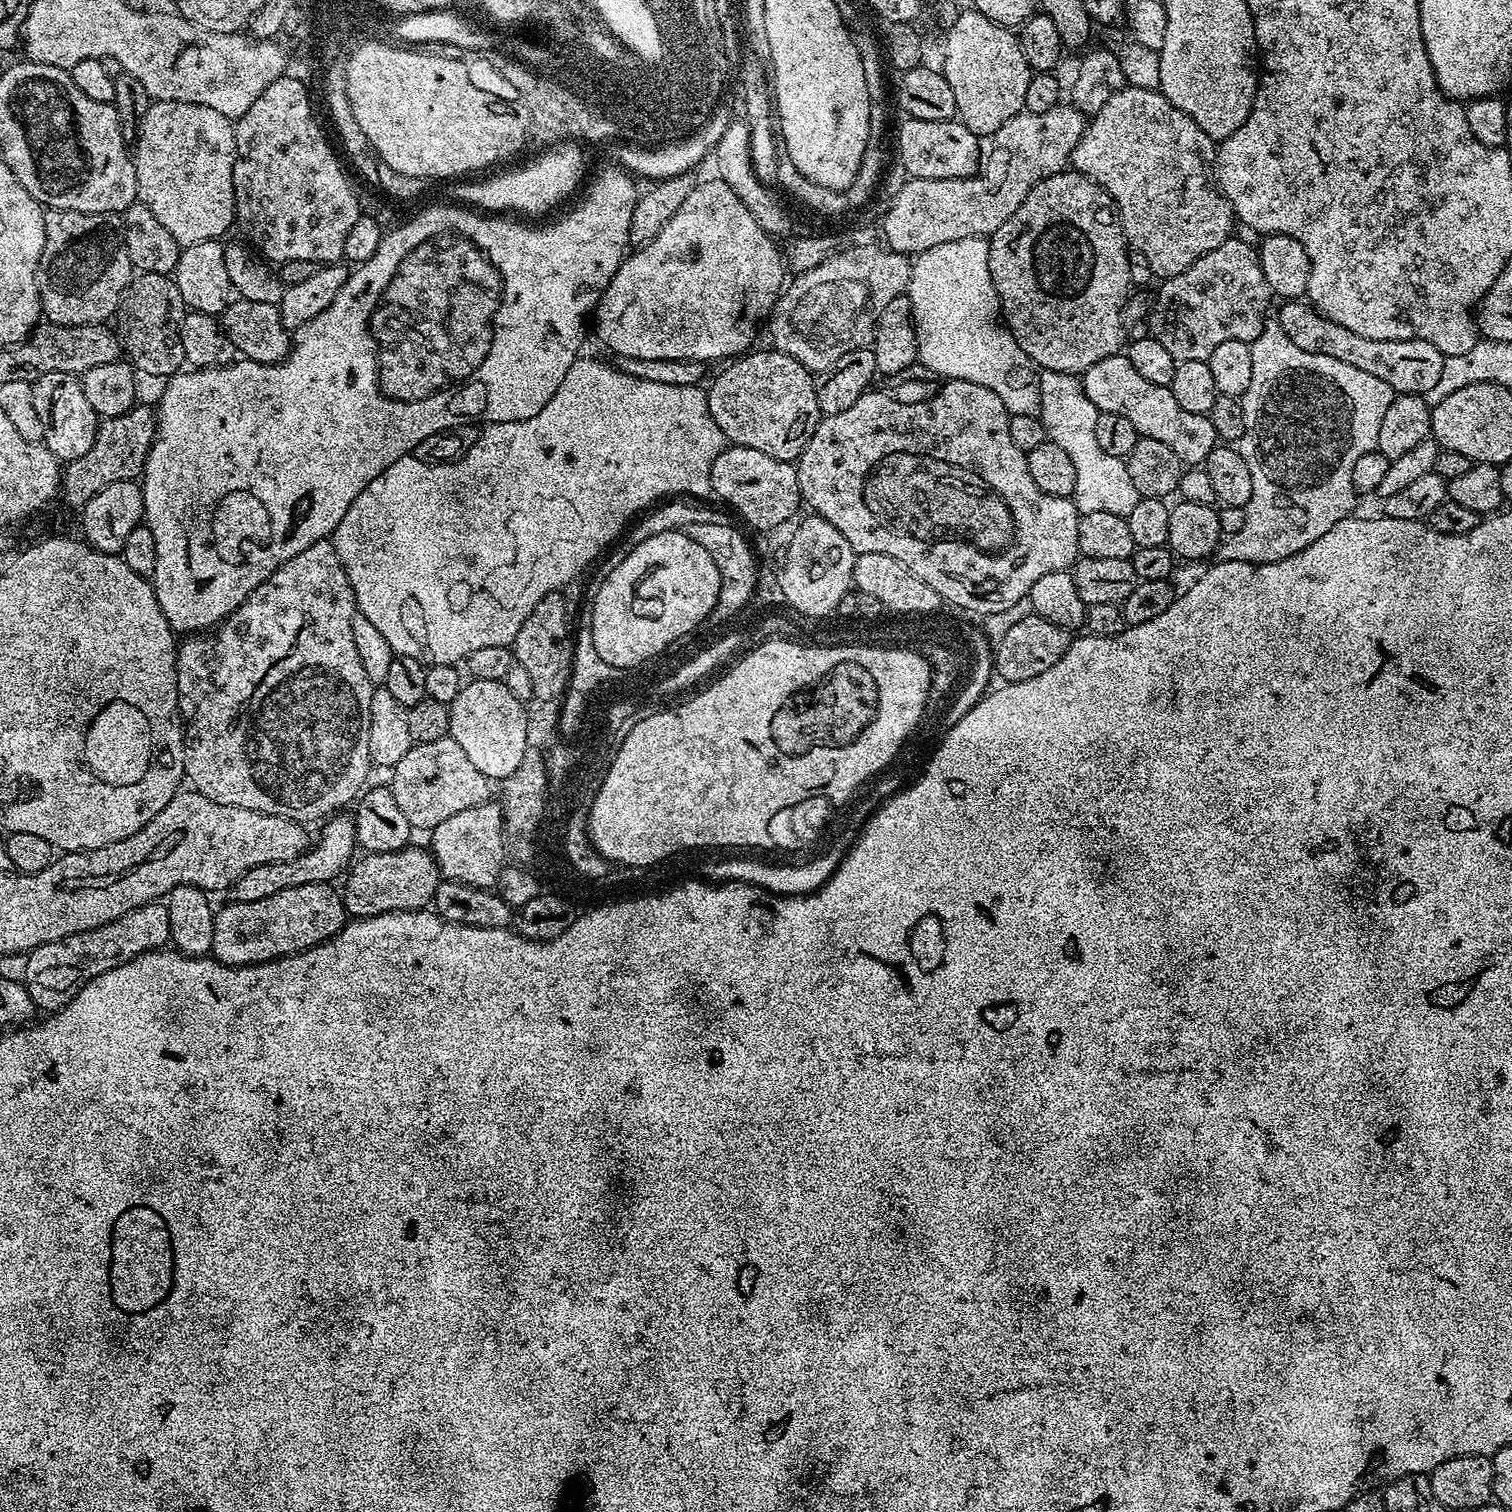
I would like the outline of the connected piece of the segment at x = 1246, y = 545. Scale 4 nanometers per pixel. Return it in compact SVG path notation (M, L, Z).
M1279 322L1265 323L1262 334L1258 334L1251 345L1254 370L1250 390L1242 397L1246 430L1238 447L1242 458L1246 458L1246 466L1250 466L1254 494L1248 503L1246 526L1221 543L1218 556L1220 560L1273 564L1298 554L1310 546L1310 542L1318 542L1330 526L1347 520L1357 511L1354 465L1362 454L1376 451L1378 429L1386 410L1390 410L1394 393L1382 378L1374 378L1374 374L1366 374L1366 370L1358 370L1358 366L1346 366L1346 362L1338 362L1338 358L1310 354L1310 350L1294 346Z

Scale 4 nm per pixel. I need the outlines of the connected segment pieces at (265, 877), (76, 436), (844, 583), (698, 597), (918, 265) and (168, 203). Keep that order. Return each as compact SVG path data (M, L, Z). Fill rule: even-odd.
M336 814L327 821L328 824L320 832L320 841L298 858L254 866L230 889L231 899L235 902L258 902L258 898L270 898L270 894L278 894L278 890L290 890L290 886L306 886L307 884L327 884L335 881L335 876L345 871L353 863L358 852L356 842L356 821L351 815ZM356 852L356 853L355 853ZM353 855L353 856L352 856Z
M74 372L42 374L32 381L32 389L34 390L34 407L38 413L38 419L42 422L43 444L61 462L82 458L82 454L86 454L86 450L94 446L94 438L102 420L96 415L94 406L90 406L82 390L80 376Z
M808 514L808 517L797 528L794 528L792 541L786 554L786 562L779 569L778 584L782 588L783 599L798 613L808 616L804 618L820 620L829 617L832 614L830 612L837 608L844 595L847 594L848 588L850 592L853 587L852 575L857 555L858 553L850 546L850 542L846 542L846 538L842 538L842 534L838 534L838 530L830 526L830 522L826 522L818 515Z
M687 531L654 534L654 538L646 538L646 542L633 544L627 550L629 552L609 570L596 597L590 601L594 645L602 650L603 661L614 667L635 667L637 661L647 665L675 640L690 635L700 623L703 625L707 621L720 593L720 575L718 566L714 566L714 558L710 558L705 548L698 546Z
M985 237L958 238L919 253L910 264L906 295L912 303L912 318L916 321L916 337L920 347L918 360L921 363L936 370L944 380L978 382L978 386L994 390L994 394L1002 398L1009 414L1039 416L1042 406L1040 372L1002 323L1000 300L990 278L988 240Z
M190 102L149 103L134 141L139 199L182 246L220 240L236 220L236 129L227 116Z

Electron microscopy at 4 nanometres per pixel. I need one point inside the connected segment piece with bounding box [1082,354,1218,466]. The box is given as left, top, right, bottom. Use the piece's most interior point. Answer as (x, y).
(1113, 385)

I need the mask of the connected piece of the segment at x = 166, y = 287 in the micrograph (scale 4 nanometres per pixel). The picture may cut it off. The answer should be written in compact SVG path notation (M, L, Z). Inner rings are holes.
M140 272L133 275L116 308L114 331L120 337L123 355L127 357L137 373L144 375L145 372L148 376L167 378L175 376L185 367L186 361L182 350L182 322L185 311L182 294L178 294L178 286L171 275L163 276L153 272Z

